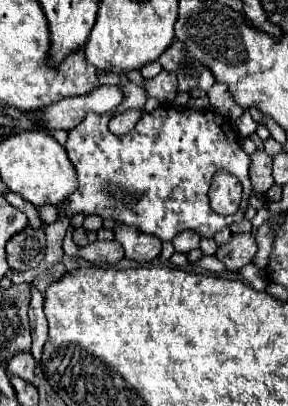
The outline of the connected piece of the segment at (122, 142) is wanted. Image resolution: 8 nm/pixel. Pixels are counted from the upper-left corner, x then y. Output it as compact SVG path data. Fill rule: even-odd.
M160 105L152 113L142 111L142 117L136 123L136 127L120 137L108 129L108 121L110 115L86 115L86 119L70 131L70 137L64 145L72 165L78 171L78 189L74 195L70 195L68 203L64 205L64 211L68 215L96 213L104 219L112 217L124 225L136 225L142 231L156 235L162 241L172 241L178 233L186 229L196 231L200 237L214 237L220 229L244 217L244 209L248 207L248 197L252 193L250 177L248 177L250 155L246 155L240 143L226 131L224 119L220 119L218 113L192 111L192 109L176 111L174 107ZM222 169L236 175L238 181L244 185L240 209L236 215L228 215L228 217L214 213L208 201L210 183L214 175Z

